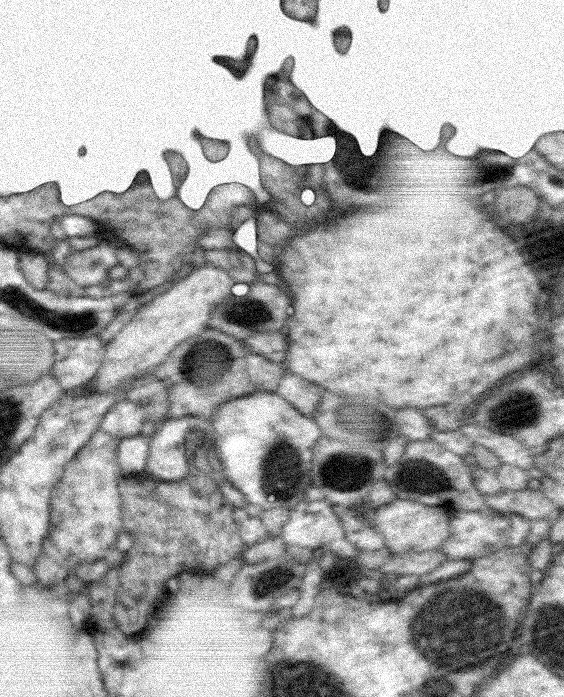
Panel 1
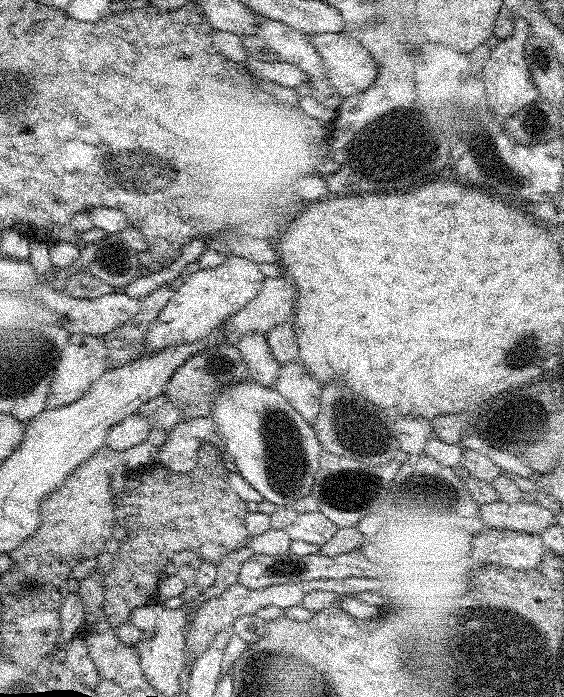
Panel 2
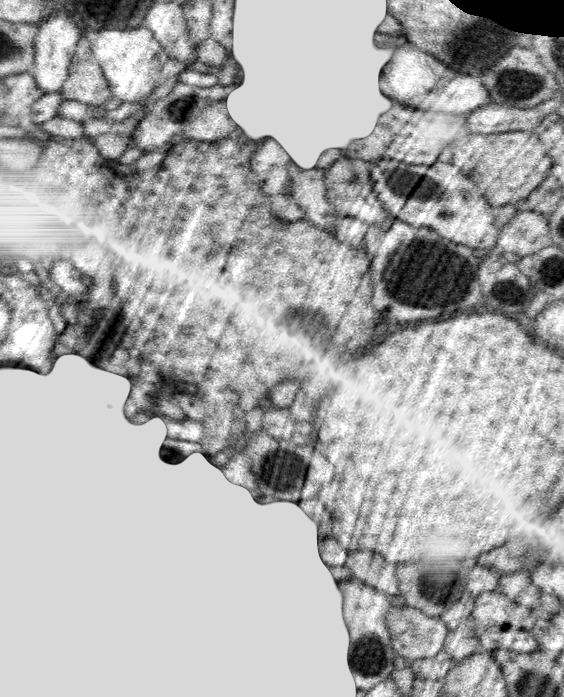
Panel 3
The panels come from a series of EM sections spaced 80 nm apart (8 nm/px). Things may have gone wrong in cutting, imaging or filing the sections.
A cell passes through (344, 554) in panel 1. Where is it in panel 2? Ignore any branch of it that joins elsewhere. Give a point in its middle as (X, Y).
(315, 528)

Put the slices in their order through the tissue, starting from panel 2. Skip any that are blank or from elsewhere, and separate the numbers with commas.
2, 1, 3

